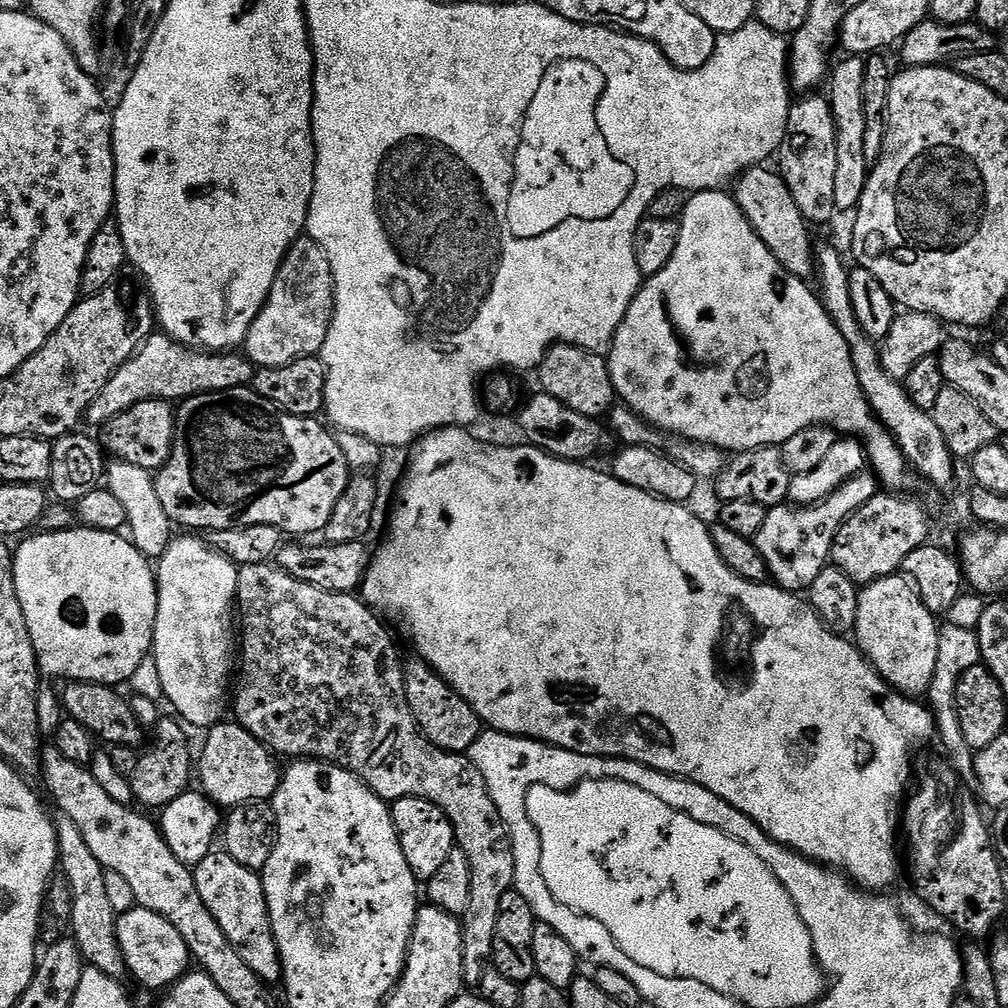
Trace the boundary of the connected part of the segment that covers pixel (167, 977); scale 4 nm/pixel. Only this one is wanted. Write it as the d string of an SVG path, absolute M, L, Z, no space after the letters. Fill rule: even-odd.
M135 906L128 912L119 913L116 933L127 975L132 975L142 987L167 990L189 971L190 957L186 941L178 930L174 930L174 926L170 926L170 922L166 922L166 918L162 918L162 914Z

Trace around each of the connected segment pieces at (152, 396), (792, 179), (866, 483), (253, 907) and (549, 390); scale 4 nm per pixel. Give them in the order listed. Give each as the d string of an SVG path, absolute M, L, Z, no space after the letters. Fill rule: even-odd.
M163 334L147 336L142 347L102 386L98 398L90 402L87 423L103 426L110 418L118 418L130 406L147 400L167 400L179 402L189 396L203 392L221 392L231 388L251 385L254 365L251 360L235 351L209 352L179 344L176 340Z
M808 94L789 107L786 134L778 149L779 160L780 177L786 182L798 210L802 210L809 225L824 224L832 215L837 215L838 209L834 202L836 127L827 95Z
M865 470L859 472L854 479L846 481L842 487L834 490L834 494L830 494L830 498L819 504L793 506L785 502L768 509L766 522L762 522L762 530L758 530L755 542L758 554L762 554L762 558L766 560L768 575L775 587L793 594L807 593L814 578L818 578L818 574L829 567L834 538L842 522L846 522L846 518L850 518L854 510L866 506L866 502L870 502L877 491L878 481L875 475Z
M213 850L194 867L194 882L206 910L214 914L214 922L222 926L222 934L226 934L228 941L236 947L242 962L246 962L246 966L250 966L260 980L279 981L282 976L280 951L270 922L261 873L252 872L239 862L234 862L228 852Z
M554 344L542 358L538 375L540 375L539 387L546 395L558 398L558 402L570 406L570 410L574 410L583 416L607 417L617 403L616 387L610 378L608 362L600 352L587 352L584 348L575 348L573 344Z

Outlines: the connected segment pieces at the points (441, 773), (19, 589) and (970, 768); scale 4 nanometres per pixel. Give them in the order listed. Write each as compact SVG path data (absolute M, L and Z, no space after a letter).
M266 563L258 566L246 566L237 571L236 599L238 601L238 624L239 627L240 624L244 627L244 644L242 640L244 665L241 668L239 665L238 679L234 684L235 719L247 732L254 734L254 738L258 738L262 743L268 745L273 753L279 754L281 757L284 755L292 756L288 758L307 758L339 764L347 772L353 772L359 780L364 781L376 795L382 797L386 802L401 800L407 796L417 796L434 802L434 806L443 810L446 818L450 818L452 823L452 829L456 835L456 847L463 850L470 862L470 902L466 905L466 914L459 917L460 929L462 930L462 974L465 985L479 985L485 968L489 967L494 950L494 929L498 922L498 902L502 902L506 893L513 891L516 883L516 863L514 862L512 841L508 838L508 828L505 826L503 818L498 814L498 806L494 806L494 798L490 798L486 778L482 778L478 766L474 766L474 762L469 760L467 755L442 750L438 746L434 746L420 733L420 727L416 724L414 714L406 702L404 664L402 659L400 660L399 654L396 653L396 644L392 641L391 634L384 629L385 621L373 609L369 608L359 595L347 592L331 592L325 588L295 580L289 572L284 572L279 566Z
M73 526L66 529L64 532L45 532L41 531L40 536L32 534L23 541L24 545L19 549L18 547L14 552L14 559L12 562L12 573L14 574L14 582L16 583L16 593L18 594L18 602L22 602L22 614L26 618L26 626L30 630L30 638L32 639L32 645L36 651L36 662L40 665L41 673L45 677L57 676L60 682L83 682L86 684L106 684L109 686L120 686L123 680L128 680L140 667L144 664L144 659L149 659L152 652L152 639L154 638L154 630L156 629L156 619L158 618L158 590L156 589L156 573L153 565L150 563L148 557L144 556L135 546L133 546L131 539L127 535L120 532L103 532L102 530L94 530L93 528L85 528L83 526Z
M947 623L940 630L938 640L938 655L935 662L934 678L930 682L926 693L928 706L932 710L932 716L935 718L938 742L940 740L942 748L946 754L947 763L952 765L961 783L970 790L977 786L977 775L974 774L974 750L969 747L962 735L962 728L958 723L956 692L958 678L970 670L971 666L981 663L980 658L980 640L977 638L975 631L958 628Z

